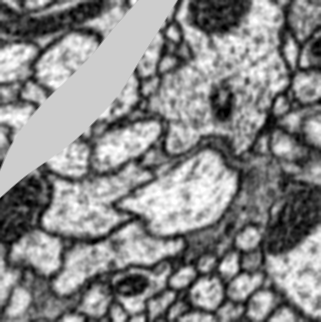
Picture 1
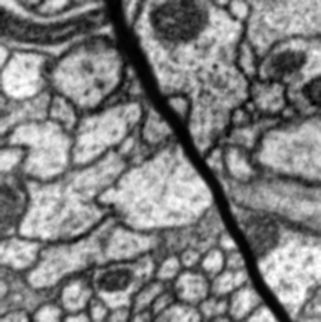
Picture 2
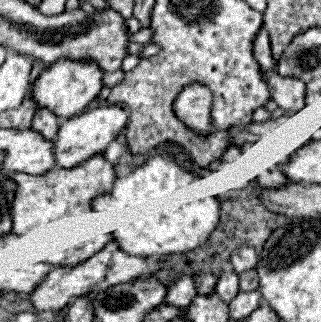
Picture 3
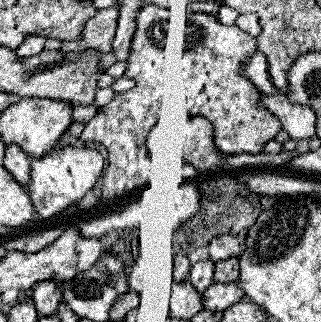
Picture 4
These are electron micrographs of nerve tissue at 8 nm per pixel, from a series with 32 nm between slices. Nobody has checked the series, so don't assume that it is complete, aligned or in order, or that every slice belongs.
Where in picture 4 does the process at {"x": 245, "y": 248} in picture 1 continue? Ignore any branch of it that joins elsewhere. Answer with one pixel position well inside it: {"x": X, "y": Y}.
{"x": 222, "y": 247}

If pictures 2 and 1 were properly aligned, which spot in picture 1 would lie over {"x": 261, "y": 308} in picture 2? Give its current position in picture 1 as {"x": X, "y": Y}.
{"x": 280, "y": 309}

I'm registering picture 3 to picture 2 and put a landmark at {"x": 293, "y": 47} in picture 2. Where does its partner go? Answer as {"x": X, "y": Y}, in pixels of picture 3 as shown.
{"x": 311, "y": 40}

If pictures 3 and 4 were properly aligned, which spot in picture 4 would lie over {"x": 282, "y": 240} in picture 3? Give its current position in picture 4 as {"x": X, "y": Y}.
{"x": 269, "y": 226}

